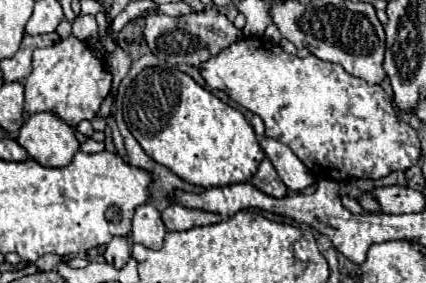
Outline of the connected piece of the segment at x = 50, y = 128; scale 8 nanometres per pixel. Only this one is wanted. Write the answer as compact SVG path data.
M48 112L32 114L28 122L24 122L18 134L18 144L30 158L46 168L62 168L70 164L80 146L74 138L74 130Z

